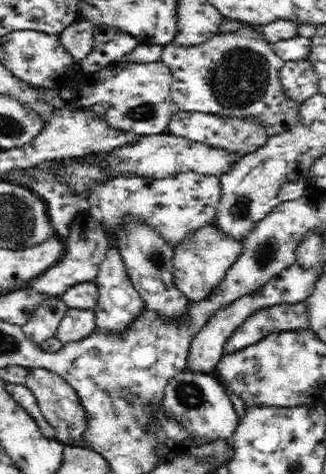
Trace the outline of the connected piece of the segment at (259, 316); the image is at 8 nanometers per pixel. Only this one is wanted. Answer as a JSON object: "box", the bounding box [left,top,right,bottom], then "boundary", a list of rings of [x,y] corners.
{"box":[223,303,310,355],"boundary":[[[302,303],[267,308],[251,316],[240,325],[223,345],[223,355],[237,353],[277,329],[310,327],[305,306]]]}

